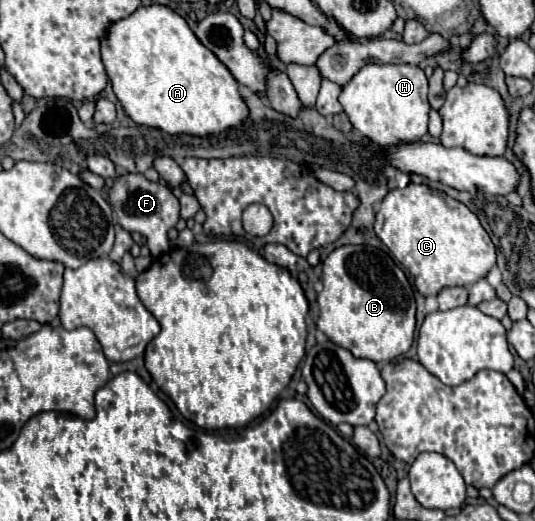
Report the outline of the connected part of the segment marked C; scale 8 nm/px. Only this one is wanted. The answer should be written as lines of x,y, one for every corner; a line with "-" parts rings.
425,184
391,190
376,213
374,232
392,258
413,276
423,296
437,296
445,286
471,286
497,264
495,246
479,218
461,202

